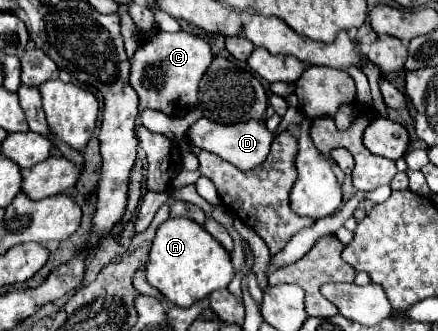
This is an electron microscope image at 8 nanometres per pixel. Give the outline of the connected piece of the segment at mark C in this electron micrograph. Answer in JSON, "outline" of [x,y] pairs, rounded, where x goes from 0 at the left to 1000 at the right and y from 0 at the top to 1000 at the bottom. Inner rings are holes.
{"outline":[[[363,94],[354,112],[331,118],[299,172],[299,227],[295,227],[295,251],[317,287],[317,335],[354,329],[377,347],[413,347],[432,323],[445,323],[454,245],[468,227],[473,202],[482,196],[482,178],[486,166],[477,130],[422,94],[404,94],[404,100]],[[340,208],[354,208],[363,227],[372,221],[372,233],[336,239]]]}

